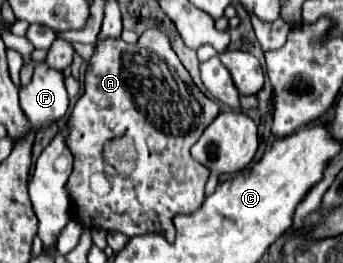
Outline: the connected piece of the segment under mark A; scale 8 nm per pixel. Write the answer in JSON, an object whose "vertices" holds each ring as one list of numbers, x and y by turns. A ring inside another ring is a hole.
{"vertices":[[148,28,136,44,126,44,124,40,106,40,96,44,96,52,90,60,86,72,84,94,74,104,66,126,68,126,68,150,74,156,74,168,68,178,68,196,72,200,72,218,84,228,100,228,106,232,122,232,128,238,142,234,162,234,168,242,174,240,174,216,190,214,204,202,204,186,210,170,196,162,190,154,192,144,200,138,200,132,218,116,220,108,216,100,210,100,200,92,200,88,190,78,188,70,178,60,170,46,168,36,160,28],[130,136,136,146,136,166,128,174,116,172,110,164,106,166,102,150,106,140],[104,174,110,182,108,194,96,194,90,186,90,176]]}

